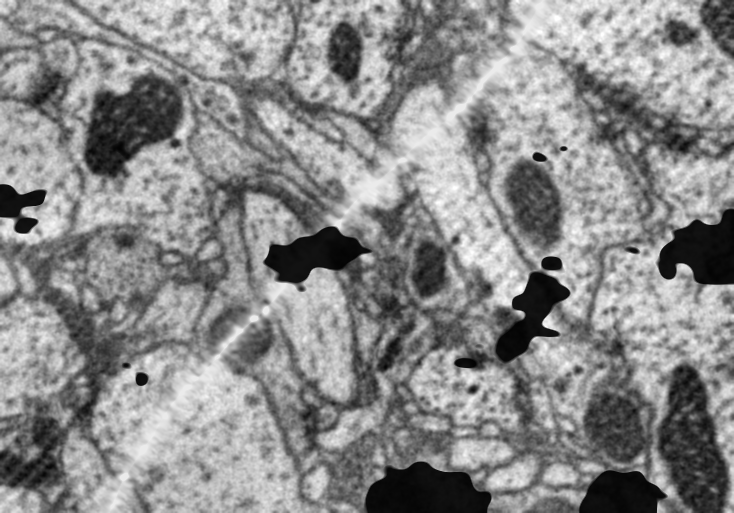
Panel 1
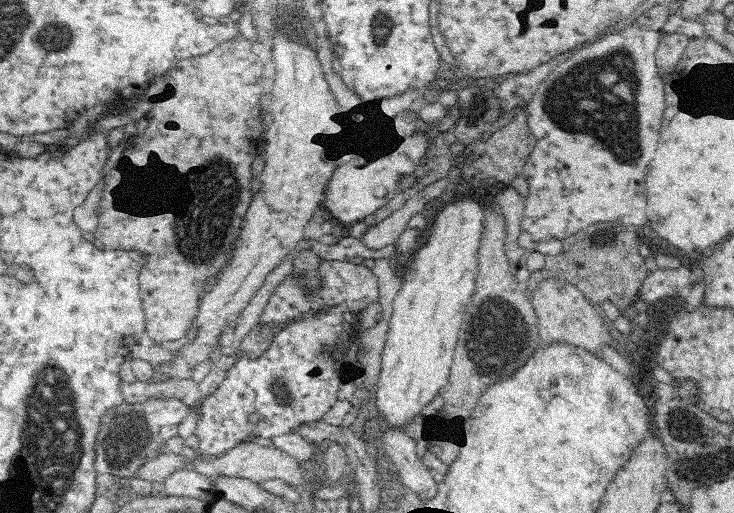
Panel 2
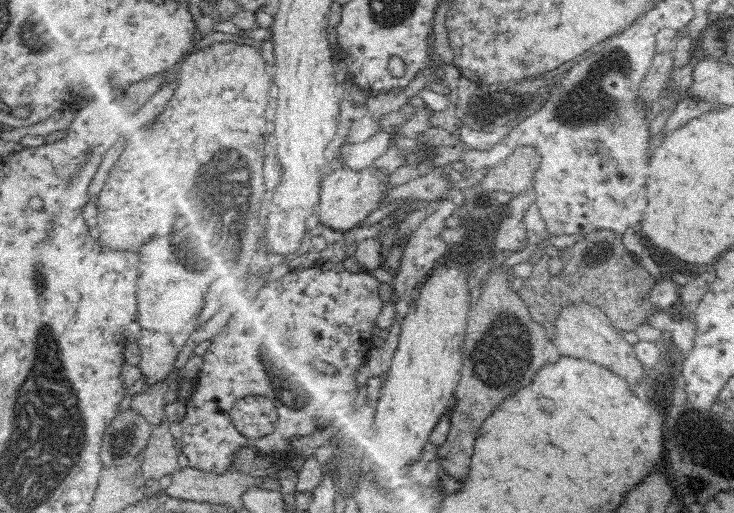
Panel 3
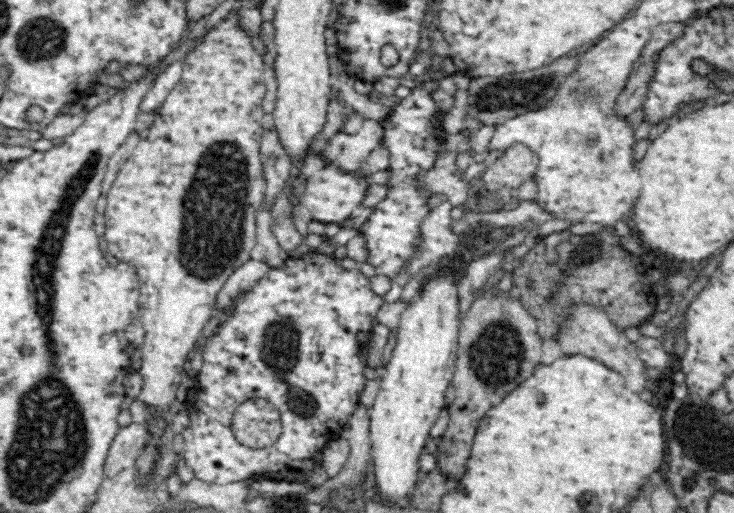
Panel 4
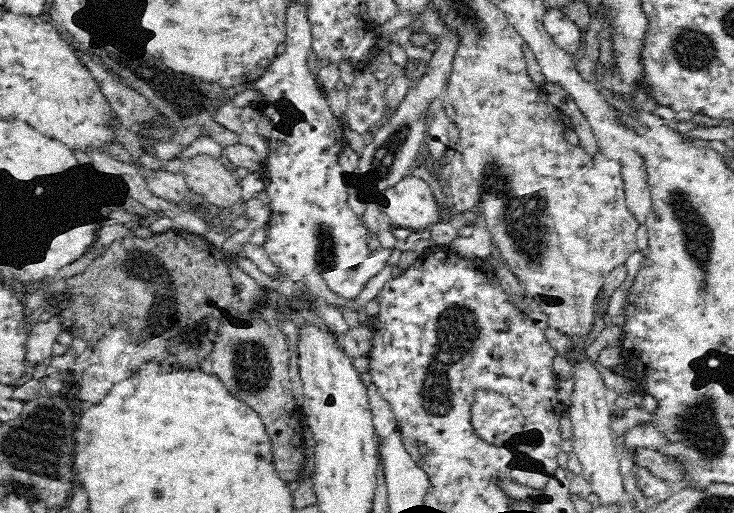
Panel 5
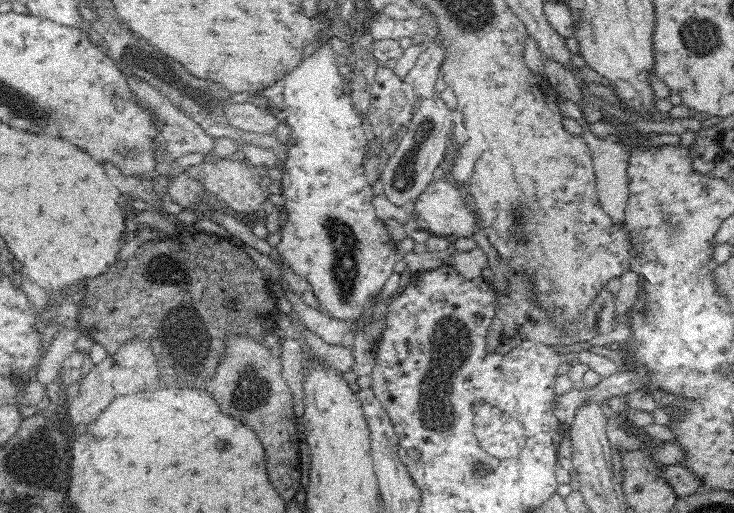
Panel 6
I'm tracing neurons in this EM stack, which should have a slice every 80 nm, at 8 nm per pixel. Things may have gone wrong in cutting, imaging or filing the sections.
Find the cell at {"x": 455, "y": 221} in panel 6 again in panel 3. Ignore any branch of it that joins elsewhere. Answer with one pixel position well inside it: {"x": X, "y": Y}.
{"x": 347, "y": 196}

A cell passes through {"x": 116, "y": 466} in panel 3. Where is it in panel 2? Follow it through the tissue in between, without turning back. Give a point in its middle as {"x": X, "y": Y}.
{"x": 126, "y": 434}

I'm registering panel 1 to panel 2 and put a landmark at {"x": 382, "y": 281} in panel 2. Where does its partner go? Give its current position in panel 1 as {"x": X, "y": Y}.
{"x": 356, "y": 275}

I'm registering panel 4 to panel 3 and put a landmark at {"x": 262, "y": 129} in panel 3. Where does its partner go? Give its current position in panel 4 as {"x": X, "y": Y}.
{"x": 258, "y": 123}

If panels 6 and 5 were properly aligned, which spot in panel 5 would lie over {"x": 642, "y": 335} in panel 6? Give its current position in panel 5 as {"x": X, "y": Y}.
{"x": 643, "y": 321}

